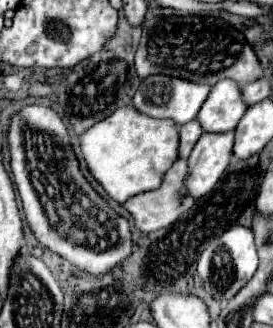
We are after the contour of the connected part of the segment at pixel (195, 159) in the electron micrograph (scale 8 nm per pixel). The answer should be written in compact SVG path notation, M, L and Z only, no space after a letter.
M203 134L191 156L187 158L187 176L183 180L185 192L191 198L201 198L207 194L217 180L221 178L223 170L227 168L229 160L233 158L233 134Z

